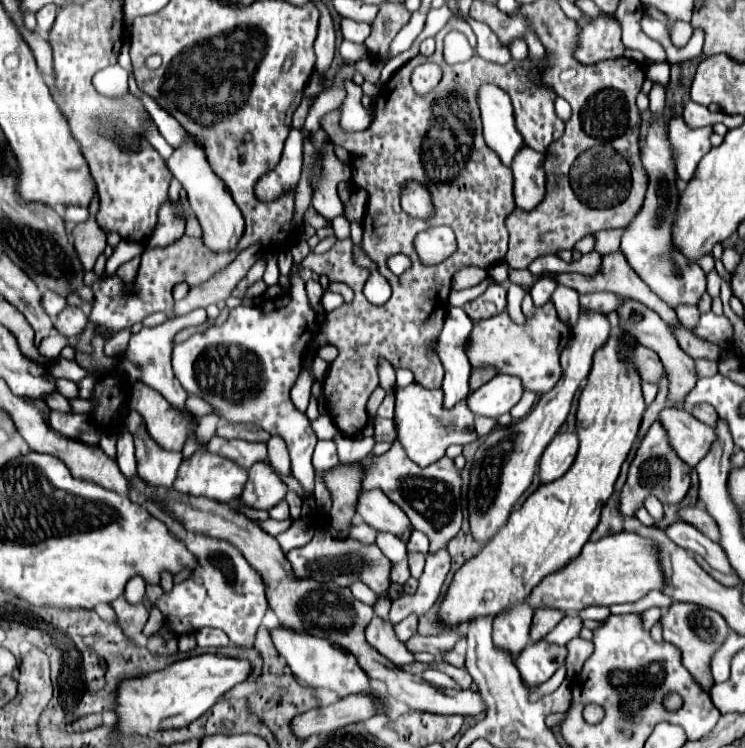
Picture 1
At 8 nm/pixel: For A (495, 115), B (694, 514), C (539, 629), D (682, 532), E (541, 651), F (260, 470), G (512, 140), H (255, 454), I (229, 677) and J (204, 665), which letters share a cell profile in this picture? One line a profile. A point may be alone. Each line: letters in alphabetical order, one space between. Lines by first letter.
A G
B
C
D
E
F
H
I J

